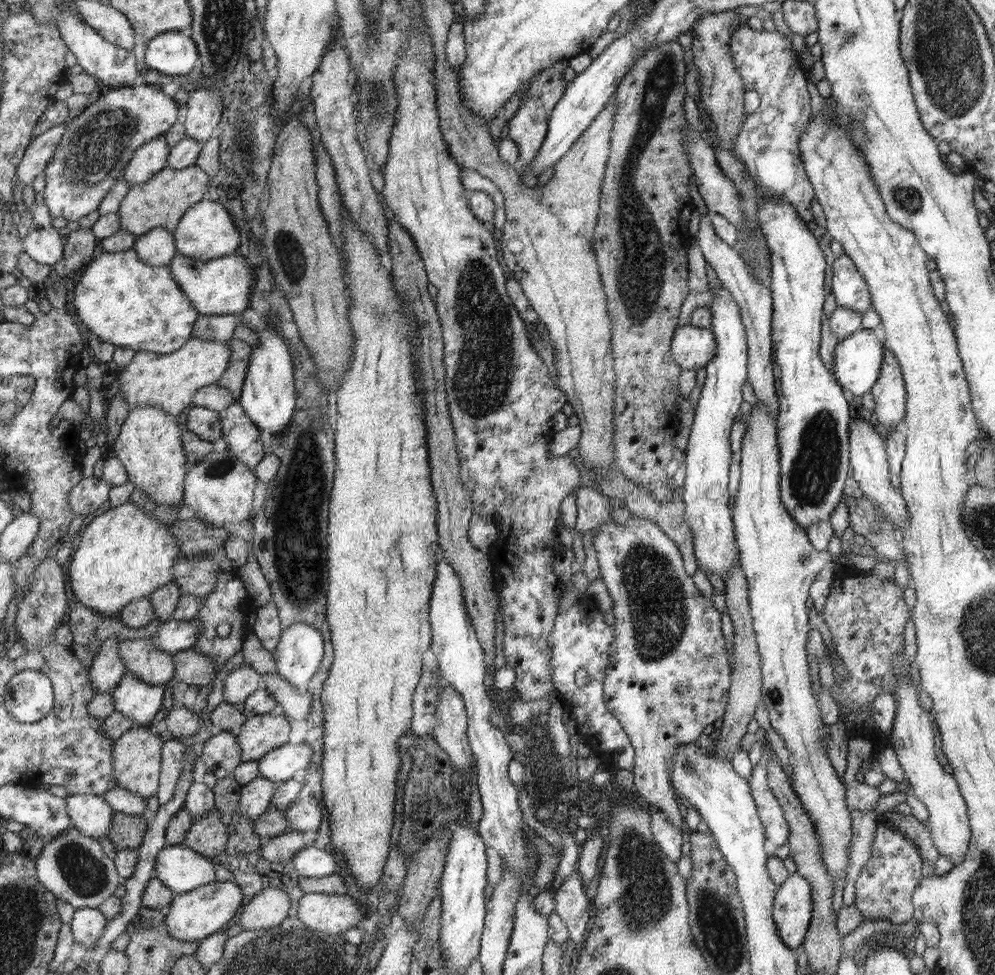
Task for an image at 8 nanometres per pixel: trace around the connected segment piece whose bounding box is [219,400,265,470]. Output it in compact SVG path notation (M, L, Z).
M238 400L224 407L219 414L227 449L240 459L240 462L256 470L259 462L265 457L262 449L264 445L260 440L260 427L256 426L251 418L248 418Z

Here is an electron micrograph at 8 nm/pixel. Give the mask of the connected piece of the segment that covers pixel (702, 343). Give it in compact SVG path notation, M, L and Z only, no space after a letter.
M678 324L671 350L676 363L684 370L700 370L708 366L708 362L716 354L716 338L712 330L704 327Z

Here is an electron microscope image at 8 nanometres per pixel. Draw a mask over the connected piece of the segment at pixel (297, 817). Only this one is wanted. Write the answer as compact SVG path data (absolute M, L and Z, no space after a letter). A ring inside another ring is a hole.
M314 796L306 800L295 800L284 813L287 822L289 822L288 832L317 831L320 824L326 820L326 812L322 802Z

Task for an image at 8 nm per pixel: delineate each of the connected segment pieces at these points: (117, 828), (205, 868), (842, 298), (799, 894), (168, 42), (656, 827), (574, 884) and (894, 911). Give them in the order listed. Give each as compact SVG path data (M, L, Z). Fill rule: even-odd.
M115 812L111 830L107 836L112 841L116 851L137 850L142 845L147 828L148 823L143 815Z
M183 845L166 846L160 850L154 870L156 879L172 892L187 893L216 881L215 863Z
M845 253L837 256L833 264L831 290L840 308L864 314L872 303L870 287Z
M790 874L775 894L774 921L778 926L779 937L792 950L803 948L813 916L811 883L803 875Z
M171 31L145 41L144 66L161 75L184 76L199 60L199 49L187 32Z
M662 811L654 812L652 814L652 830L664 855L678 864L682 856L682 831L671 825L667 820L668 817Z
M574 871L566 881L553 890L555 909L553 910L566 923L571 942L580 943L587 940L588 920L590 920L590 902L584 892L583 880Z
M885 821L877 825L870 860L855 882L855 907L870 920L884 919L894 924L908 922L915 914L914 894L924 876L920 848Z

